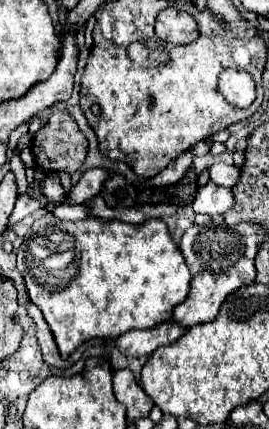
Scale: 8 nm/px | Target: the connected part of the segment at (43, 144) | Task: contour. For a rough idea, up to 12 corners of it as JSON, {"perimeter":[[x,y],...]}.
{"perimeter":[[52,112],[34,134],[44,174],[82,168],[88,140],[68,112]]}

